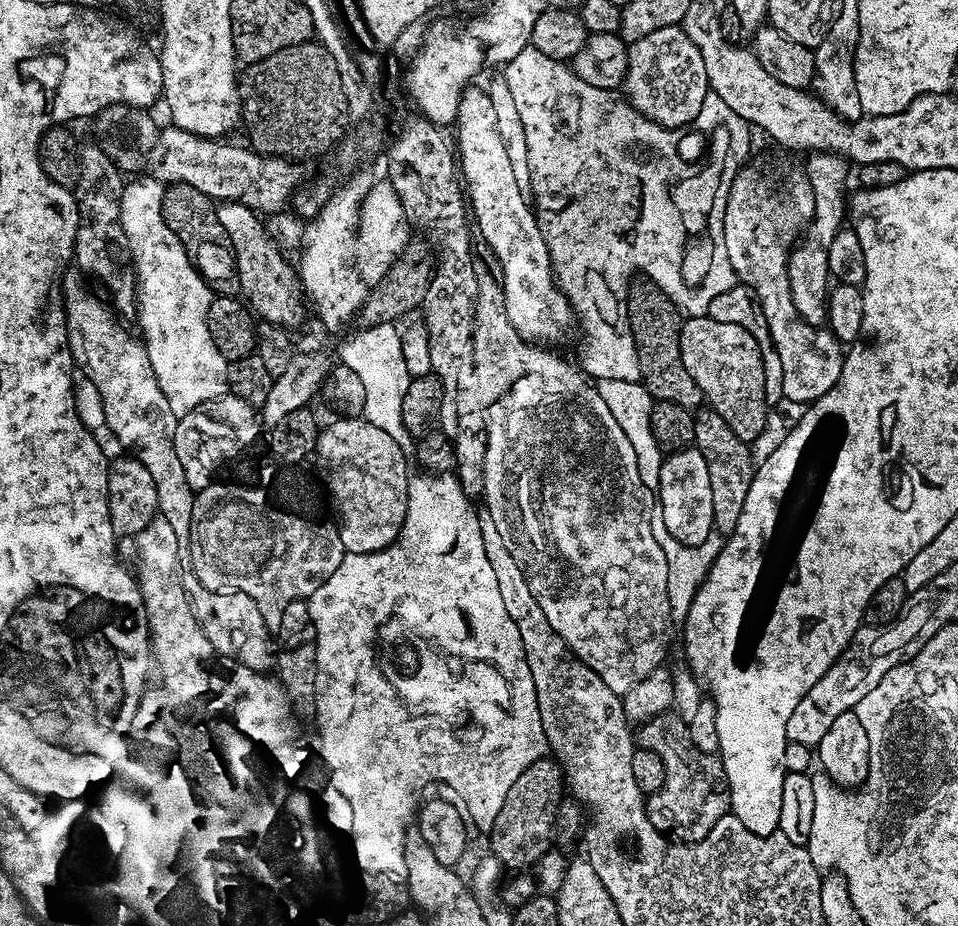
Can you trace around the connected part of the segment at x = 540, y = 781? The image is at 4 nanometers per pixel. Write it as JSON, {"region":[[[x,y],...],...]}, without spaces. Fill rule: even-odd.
{"region":[[[552,758],[538,759],[530,766],[520,768],[512,777],[504,795],[502,810],[498,810],[498,818],[494,818],[490,829],[491,855],[495,856],[505,869],[527,869],[524,868],[527,864],[538,863],[548,850],[550,851],[553,847],[553,817],[565,792],[563,771]]]}

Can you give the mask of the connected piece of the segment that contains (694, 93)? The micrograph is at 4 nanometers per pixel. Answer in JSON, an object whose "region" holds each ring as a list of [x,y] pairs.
{"region":[[[683,27],[654,30],[652,34],[628,44],[628,69],[622,85],[623,95],[629,104],[655,124],[663,128],[687,128],[702,108],[708,91],[706,64]]]}

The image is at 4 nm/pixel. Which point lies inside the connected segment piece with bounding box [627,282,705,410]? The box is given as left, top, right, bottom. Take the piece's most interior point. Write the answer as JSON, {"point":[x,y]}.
{"point":[655,325]}

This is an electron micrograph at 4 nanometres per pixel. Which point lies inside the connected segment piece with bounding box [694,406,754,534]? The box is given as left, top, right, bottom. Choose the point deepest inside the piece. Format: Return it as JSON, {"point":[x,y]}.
{"point":[728,458]}

